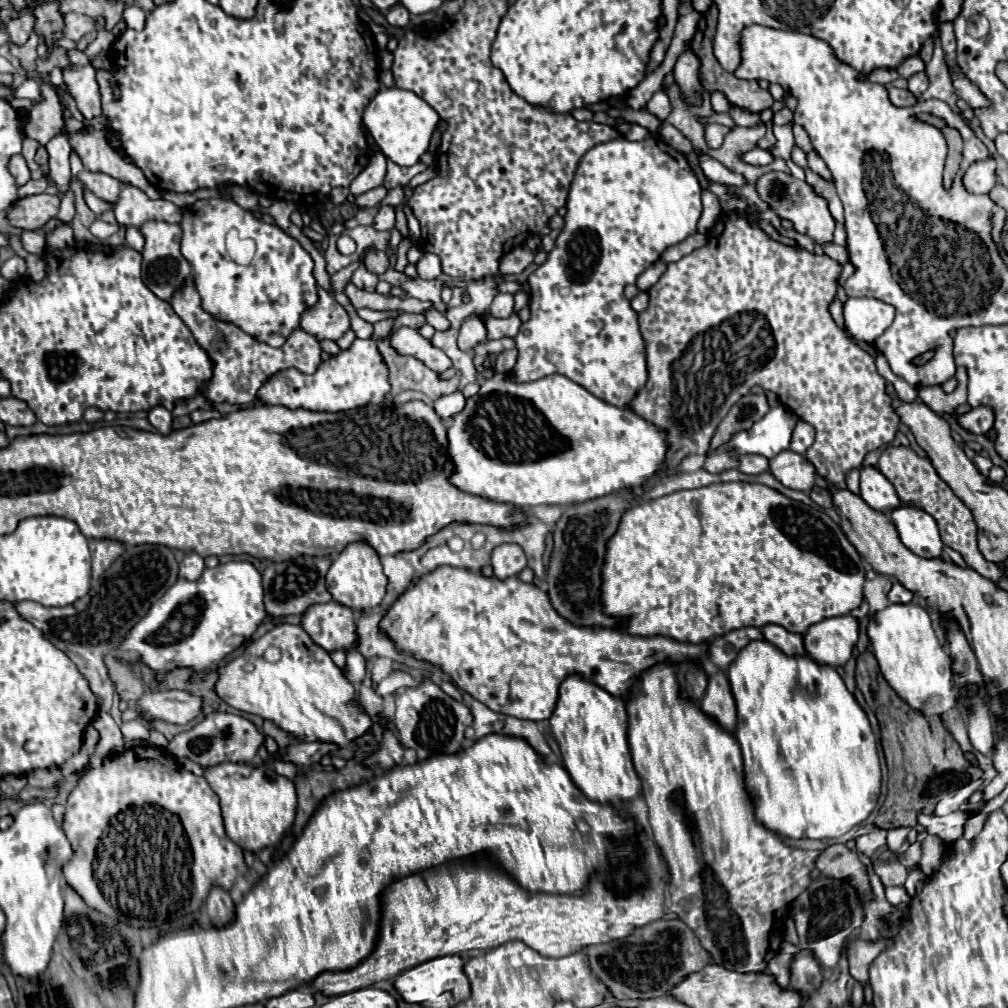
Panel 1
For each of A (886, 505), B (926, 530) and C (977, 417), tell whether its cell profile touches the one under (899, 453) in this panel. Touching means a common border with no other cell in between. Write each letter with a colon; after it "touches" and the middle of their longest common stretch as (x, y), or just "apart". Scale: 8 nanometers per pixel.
A: touches (890, 483)
B: touches (928, 515)
C: apart

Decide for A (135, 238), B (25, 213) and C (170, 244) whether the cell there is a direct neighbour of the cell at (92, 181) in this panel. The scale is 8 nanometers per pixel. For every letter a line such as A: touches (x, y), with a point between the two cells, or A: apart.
A: apart
B: apart
C: apart

